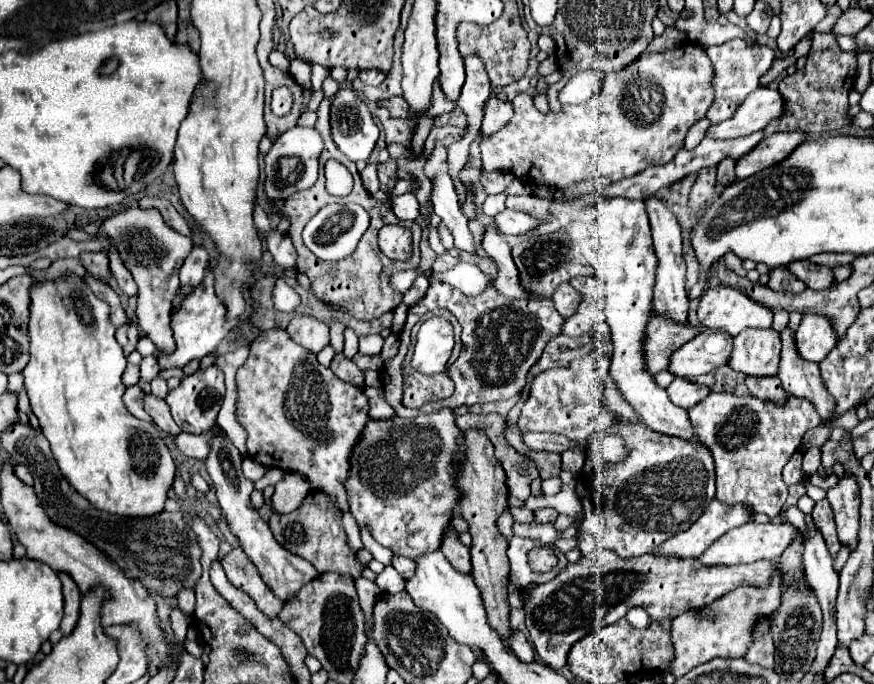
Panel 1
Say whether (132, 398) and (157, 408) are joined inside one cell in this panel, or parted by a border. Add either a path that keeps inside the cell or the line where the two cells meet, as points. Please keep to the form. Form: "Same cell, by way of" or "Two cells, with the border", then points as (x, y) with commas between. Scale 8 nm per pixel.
Two cells, with the border (145, 394), (142, 398), (142, 402), (144, 402), (144, 410), (146, 410), (146, 412), (150, 414), (150, 418), (154, 420), (153, 423)

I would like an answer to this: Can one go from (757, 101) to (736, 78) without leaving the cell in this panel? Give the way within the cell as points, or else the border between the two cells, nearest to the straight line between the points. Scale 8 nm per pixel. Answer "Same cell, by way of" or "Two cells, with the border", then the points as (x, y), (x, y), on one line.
Two cells, with the border (712, 125), (731, 118), (734, 112), (739, 109), (743, 99), (746, 99), (752, 92), (762, 87)

